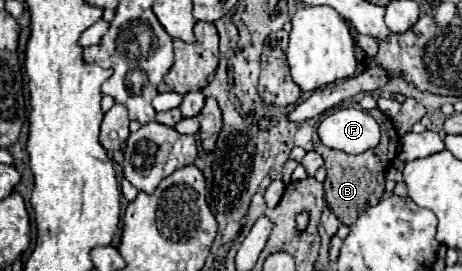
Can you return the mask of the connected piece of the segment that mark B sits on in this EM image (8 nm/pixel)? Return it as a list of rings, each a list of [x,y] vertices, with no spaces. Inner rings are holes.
[[[375,110],[375,120],[379,120],[381,128],[381,140],[375,148],[363,152],[363,154],[345,154],[341,150],[333,150],[321,144],[319,136],[313,136],[315,152],[319,152],[325,158],[326,180],[324,181],[324,191],[327,204],[333,210],[333,214],[347,226],[351,226],[357,216],[367,208],[367,204],[375,204],[380,201],[385,191],[386,170],[391,166],[393,158],[397,156],[397,146],[399,146],[399,136],[395,132],[393,122],[379,110]],[[370,191],[376,191],[374,194],[377,199],[371,197]],[[376,200],[376,201],[374,201]]]

